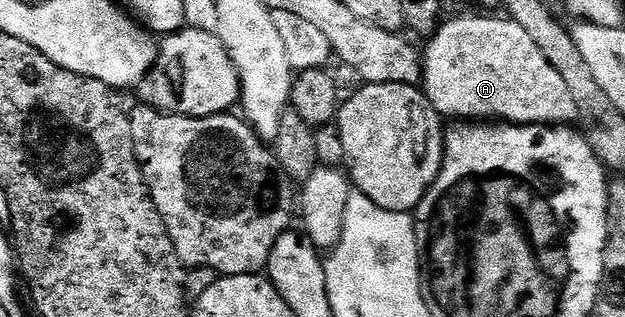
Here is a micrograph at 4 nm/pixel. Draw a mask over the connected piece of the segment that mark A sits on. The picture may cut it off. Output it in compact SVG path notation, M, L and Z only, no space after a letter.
M500 17L501 19L449 19L446 18L441 26L433 32L429 43L423 47L423 90L425 96L431 101L431 105L442 117L448 117L453 121L504 121L514 125L569 125L577 119L577 110L575 109L575 101L571 101L571 89L567 85L567 81L563 81L563 77L559 77L559 73L555 69L555 65L551 65L551 61L547 61L547 57L543 57L543 53L539 53L539 45L535 45L535 41L531 41L531 36L527 33L527 29L523 29L523 25L514 23L508 17Z

